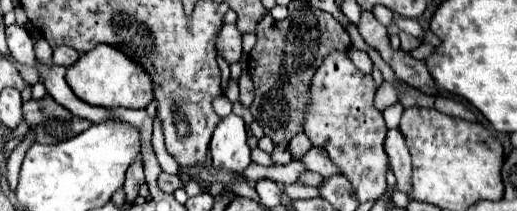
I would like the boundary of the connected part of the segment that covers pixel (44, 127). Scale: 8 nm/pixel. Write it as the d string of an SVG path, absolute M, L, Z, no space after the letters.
M47 95L39 101L25 101L23 109L23 119L29 125L29 131L35 133L37 143L61 143L91 127L89 121L73 117L65 107Z

